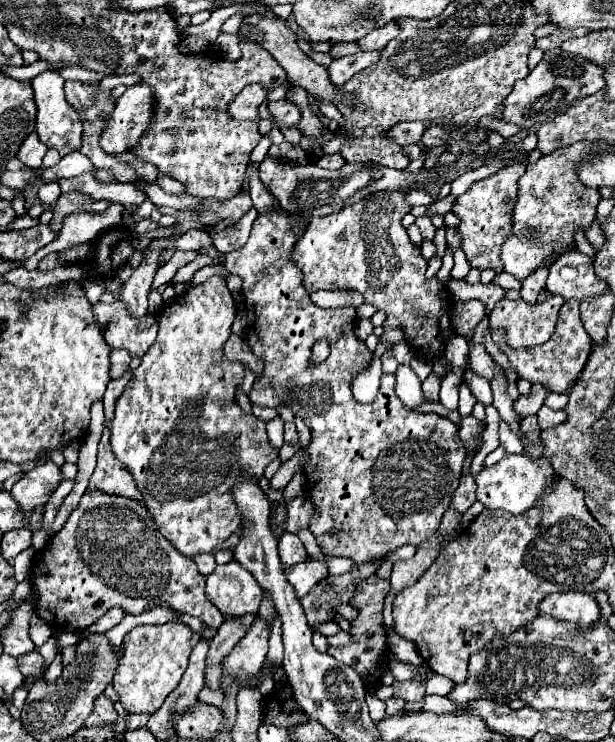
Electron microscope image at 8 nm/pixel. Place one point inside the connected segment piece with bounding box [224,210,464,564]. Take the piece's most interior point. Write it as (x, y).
(380, 475)

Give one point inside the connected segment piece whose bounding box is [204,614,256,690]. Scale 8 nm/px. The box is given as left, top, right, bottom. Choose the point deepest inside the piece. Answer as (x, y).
(230, 632)

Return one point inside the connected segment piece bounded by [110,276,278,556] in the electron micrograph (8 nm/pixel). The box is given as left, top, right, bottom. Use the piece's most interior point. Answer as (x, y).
(178, 427)

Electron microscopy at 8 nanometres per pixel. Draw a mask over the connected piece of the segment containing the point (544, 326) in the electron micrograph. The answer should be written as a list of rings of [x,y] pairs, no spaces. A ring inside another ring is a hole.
[[[548,296],[542,304],[532,306],[526,304],[524,300],[500,300],[496,304],[496,308],[490,314],[490,328],[498,330],[502,328],[506,332],[506,344],[510,348],[524,348],[524,346],[538,346],[544,344],[552,338],[554,330],[556,330],[556,320],[558,320],[558,310],[562,308],[566,300],[562,296]]]

